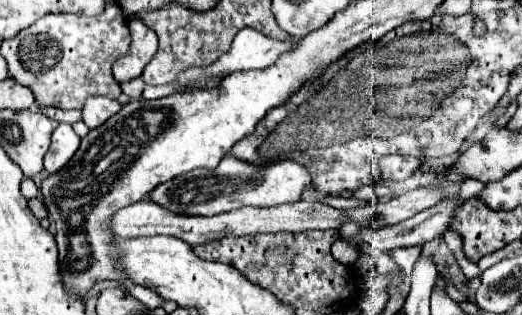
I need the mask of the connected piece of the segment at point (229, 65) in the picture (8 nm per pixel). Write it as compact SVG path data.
M243 28L237 32L237 36L233 38L233 44L227 52L223 52L213 64L209 66L193 66L193 68L185 68L177 74L177 78L169 84L163 84L163 86L147 86L143 90L143 98L147 100L153 100L153 98L163 98L163 96L169 96L169 94L175 94L175 92L189 92L189 86L191 82L199 80L201 76L219 76L219 74L229 74L229 72L237 72L237 70L253 70L253 68L267 68L271 64L275 64L275 60L279 58L279 54L283 54L285 50L291 50L293 48L293 38L289 38L287 42L279 42L279 40L271 40L267 36L263 36L261 32L253 30L253 28Z

